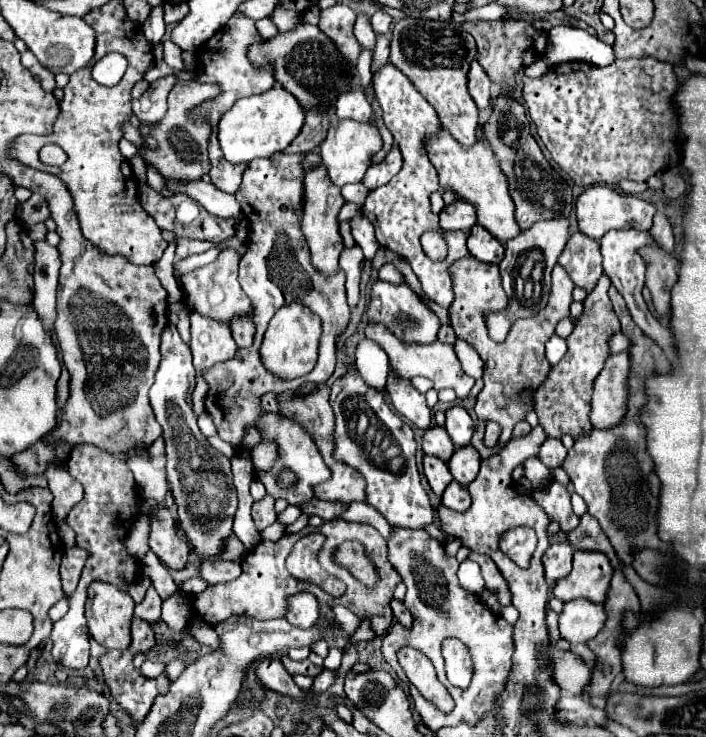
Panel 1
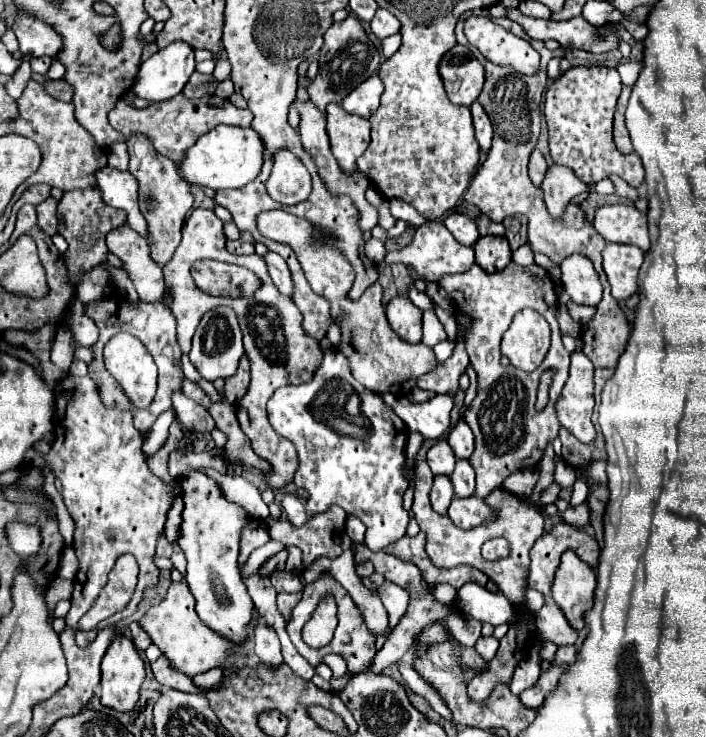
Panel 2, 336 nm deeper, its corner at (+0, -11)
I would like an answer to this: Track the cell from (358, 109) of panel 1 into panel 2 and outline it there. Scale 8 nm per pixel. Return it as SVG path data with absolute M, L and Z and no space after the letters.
M371 75L365 79L361 85L357 85L345 99L343 99L343 109L355 115L361 115L365 119L371 117L371 113L379 107L379 99L383 95L383 83L379 75Z

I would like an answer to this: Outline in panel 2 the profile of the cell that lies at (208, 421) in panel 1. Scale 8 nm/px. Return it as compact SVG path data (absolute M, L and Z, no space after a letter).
M175 391L175 395L171 399L173 399L173 409L177 413L177 421L183 423L189 431L211 433L215 429L215 421L207 413L207 409L201 407L201 405L197 405L195 401L187 399L183 395L183 391Z

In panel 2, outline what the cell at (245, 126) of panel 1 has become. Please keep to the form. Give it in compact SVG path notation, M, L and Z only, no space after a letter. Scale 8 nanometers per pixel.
M219 125L213 131L199 137L197 143L185 151L185 157L177 163L177 171L181 179L189 185L219 191L219 189L239 189L251 183L259 175L261 165L263 165L263 143L261 137L251 127L241 129Z

